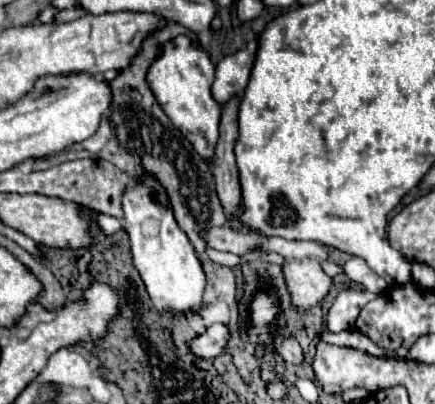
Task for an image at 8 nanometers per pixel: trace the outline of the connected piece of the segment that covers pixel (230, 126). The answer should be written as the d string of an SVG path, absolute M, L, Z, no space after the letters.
M233 96L229 102L223 104L217 158L211 164L211 170L217 180L217 194L223 204L227 220L239 216L239 206L243 202L239 170L235 164L235 142L239 138L237 120L239 120L239 96Z

